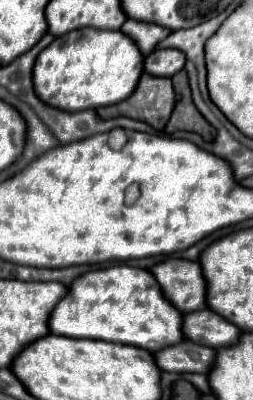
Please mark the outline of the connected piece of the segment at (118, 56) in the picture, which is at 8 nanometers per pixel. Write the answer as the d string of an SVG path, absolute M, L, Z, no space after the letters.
M80 29L70 31L62 37L56 37L38 57L32 71L34 91L40 101L54 109L62 111L82 111L90 107L102 107L102 105L114 105L124 101L136 87L140 73L144 71L144 57L136 53L136 45L124 37L120 31L104 31L104 29Z

